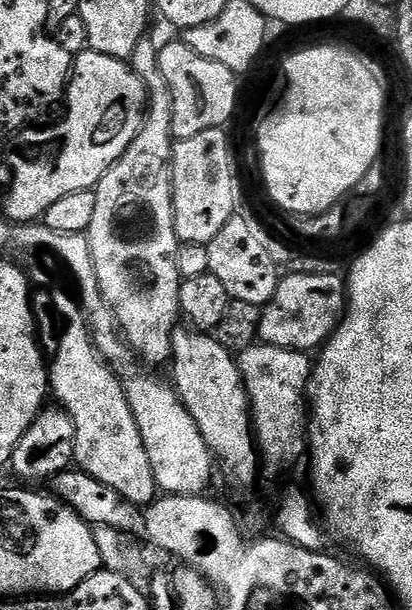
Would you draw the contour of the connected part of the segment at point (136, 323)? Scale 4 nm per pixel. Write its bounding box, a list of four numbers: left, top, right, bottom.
[87,38,181,364]

